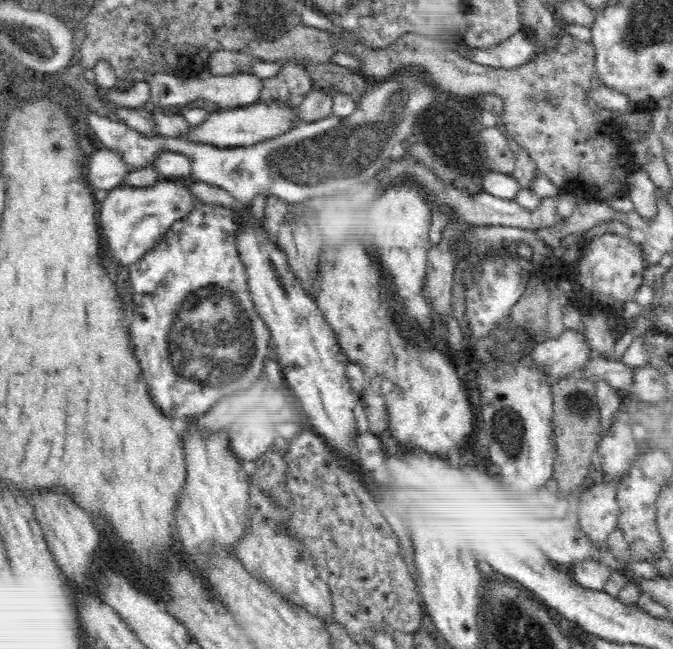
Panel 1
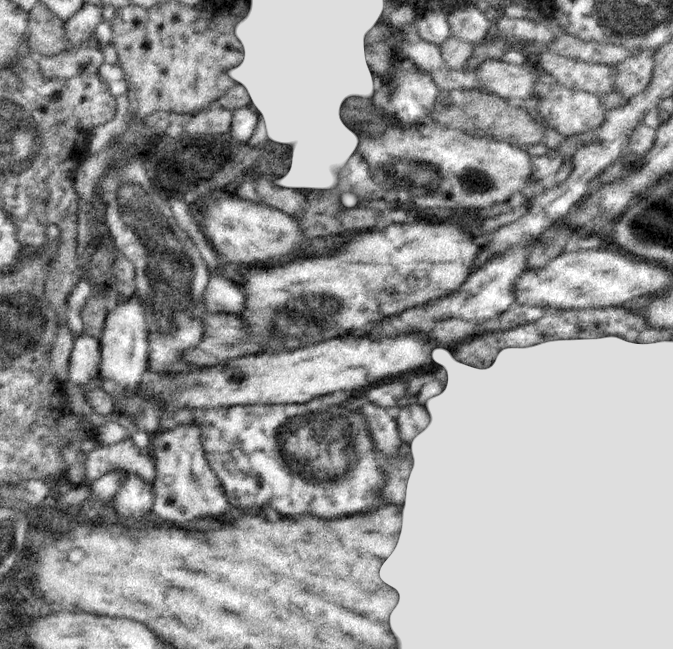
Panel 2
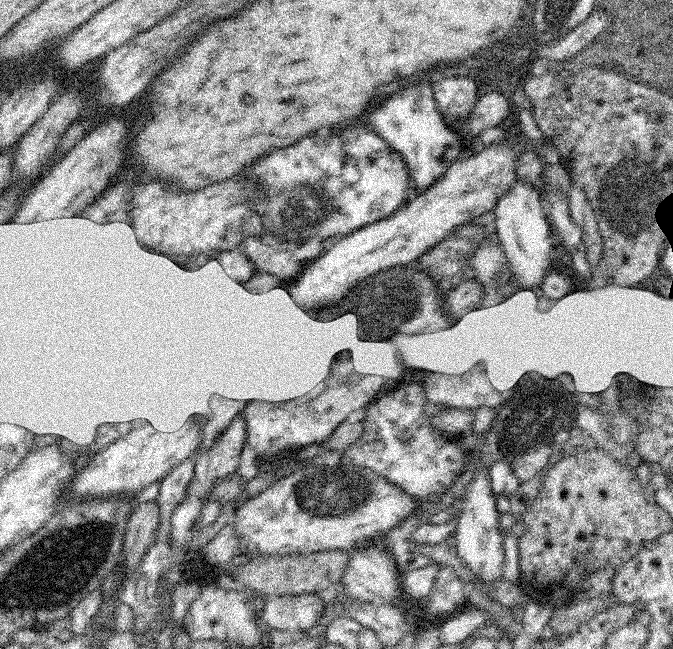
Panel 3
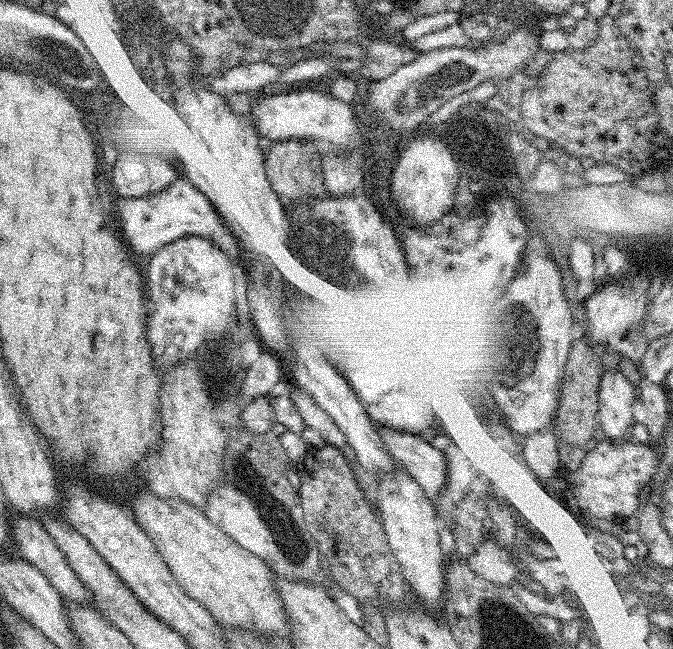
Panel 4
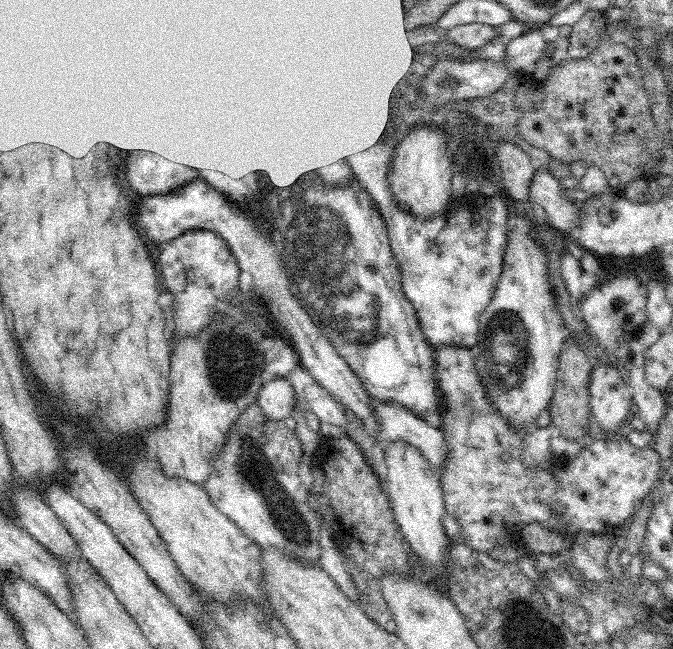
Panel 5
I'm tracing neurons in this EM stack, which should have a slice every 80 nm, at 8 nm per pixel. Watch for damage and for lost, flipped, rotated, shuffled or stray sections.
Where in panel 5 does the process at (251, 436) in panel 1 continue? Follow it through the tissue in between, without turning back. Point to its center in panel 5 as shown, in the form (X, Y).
(277, 397)

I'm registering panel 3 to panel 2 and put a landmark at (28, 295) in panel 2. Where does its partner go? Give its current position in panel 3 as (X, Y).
(630, 227)

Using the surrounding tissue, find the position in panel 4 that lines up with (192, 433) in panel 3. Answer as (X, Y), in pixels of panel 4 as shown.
(405, 496)

